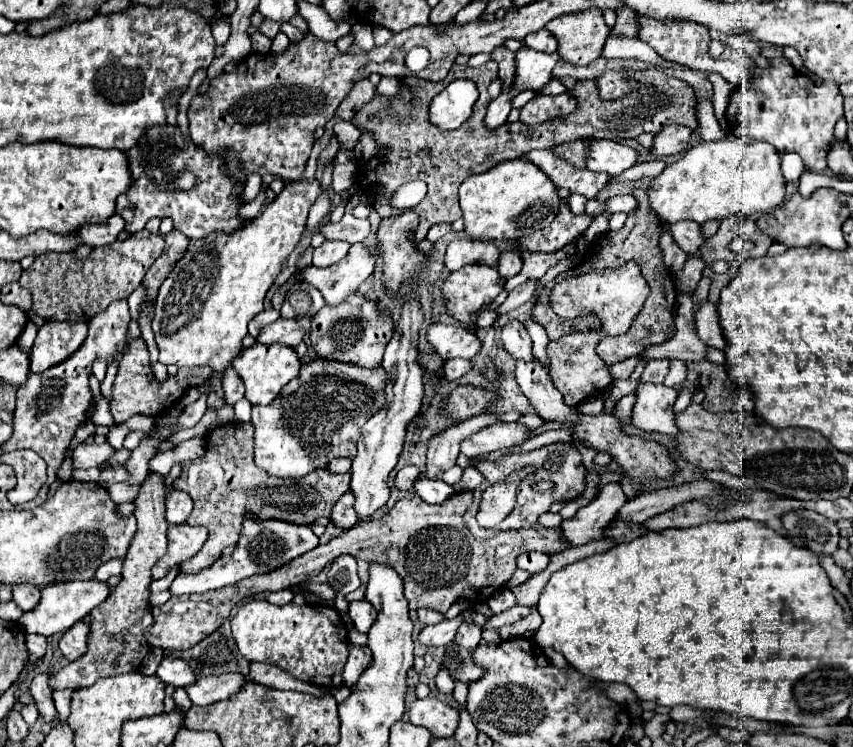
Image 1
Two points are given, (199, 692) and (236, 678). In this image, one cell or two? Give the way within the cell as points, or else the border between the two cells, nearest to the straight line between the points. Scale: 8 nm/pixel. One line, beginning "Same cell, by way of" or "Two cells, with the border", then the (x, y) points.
Same cell, by way of (202, 699)

